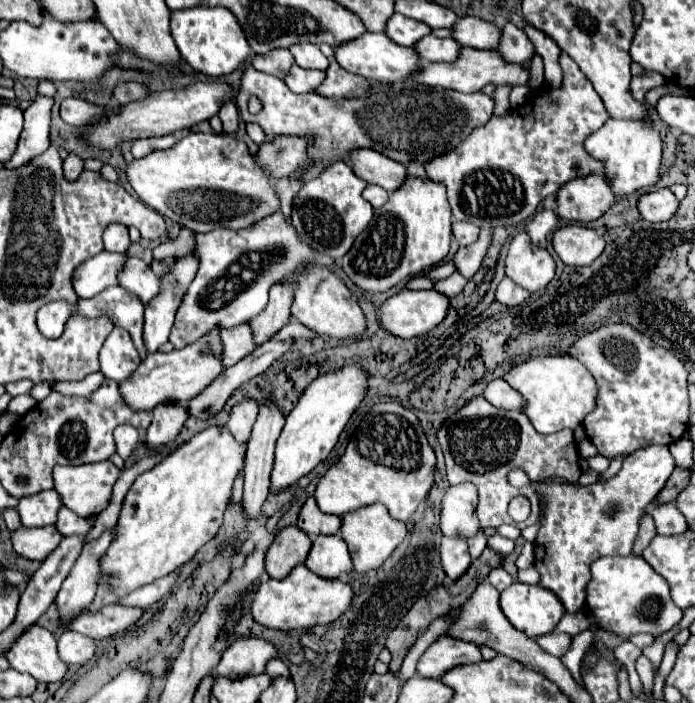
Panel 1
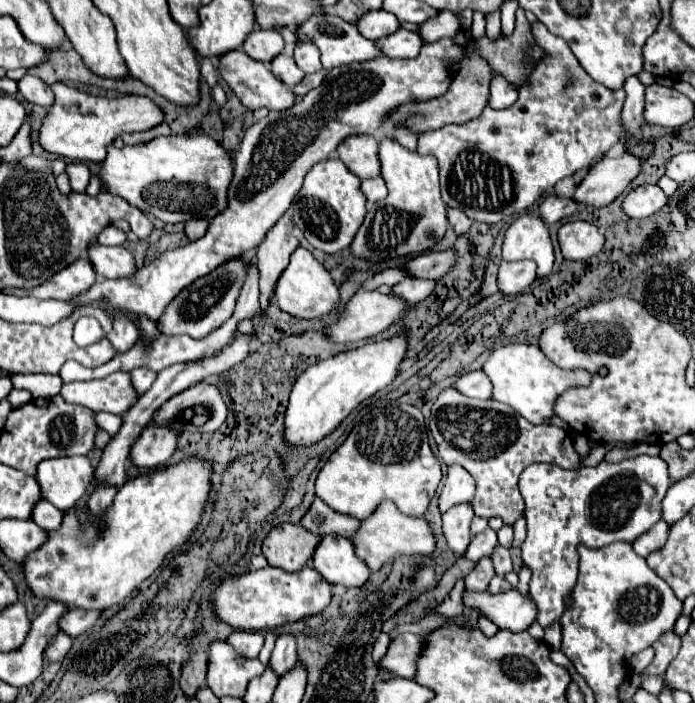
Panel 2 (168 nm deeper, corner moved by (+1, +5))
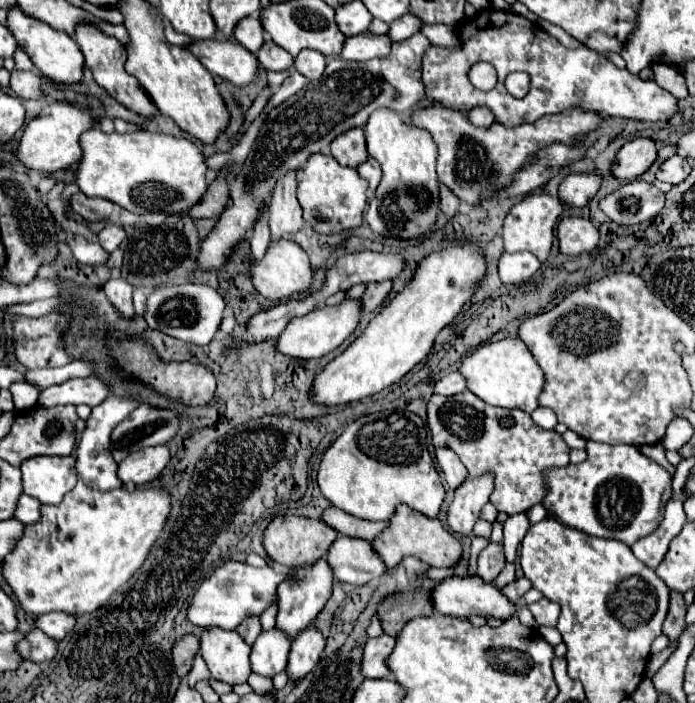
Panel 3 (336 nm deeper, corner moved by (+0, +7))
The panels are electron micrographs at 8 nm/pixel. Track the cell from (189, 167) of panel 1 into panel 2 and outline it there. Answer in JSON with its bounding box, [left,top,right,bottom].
[100,133,234,223]

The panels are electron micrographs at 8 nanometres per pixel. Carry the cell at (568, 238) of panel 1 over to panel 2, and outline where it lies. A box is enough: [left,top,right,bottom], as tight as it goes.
[558,221,604,261]

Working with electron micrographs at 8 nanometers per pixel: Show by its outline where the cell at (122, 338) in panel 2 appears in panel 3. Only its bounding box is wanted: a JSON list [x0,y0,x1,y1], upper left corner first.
[103,277,135,319]

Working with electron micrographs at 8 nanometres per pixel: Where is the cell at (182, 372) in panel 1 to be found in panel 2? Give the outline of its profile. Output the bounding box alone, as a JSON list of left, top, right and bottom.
[60,371,140,413]

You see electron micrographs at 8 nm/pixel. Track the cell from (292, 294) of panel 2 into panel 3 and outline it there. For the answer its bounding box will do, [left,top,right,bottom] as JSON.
[249,239,313,301]

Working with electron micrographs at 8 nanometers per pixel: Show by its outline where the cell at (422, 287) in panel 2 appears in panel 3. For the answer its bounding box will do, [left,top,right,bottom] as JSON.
[361,281,391,313]

